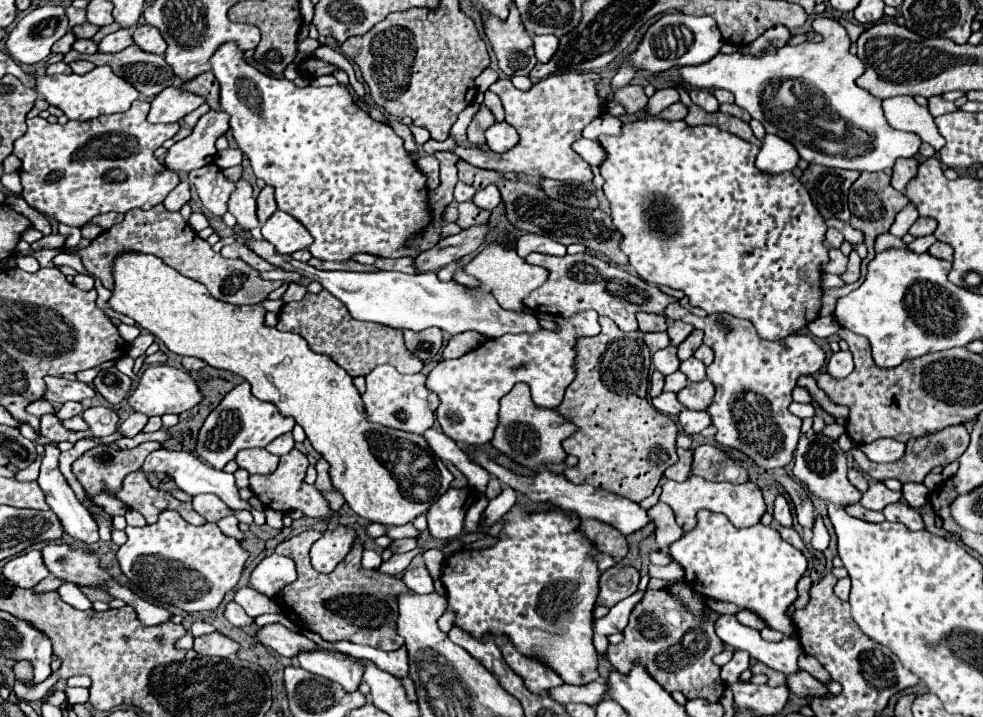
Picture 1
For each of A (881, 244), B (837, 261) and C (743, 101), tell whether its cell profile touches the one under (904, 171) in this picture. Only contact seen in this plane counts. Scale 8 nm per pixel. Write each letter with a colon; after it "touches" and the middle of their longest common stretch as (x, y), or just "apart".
A: apart
B: apart
C: touches (900, 158)

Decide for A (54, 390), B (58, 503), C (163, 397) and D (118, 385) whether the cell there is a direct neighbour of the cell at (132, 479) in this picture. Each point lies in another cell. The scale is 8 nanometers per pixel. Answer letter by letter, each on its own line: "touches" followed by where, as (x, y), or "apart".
A: apart
B: apart
C: apart
D: apart

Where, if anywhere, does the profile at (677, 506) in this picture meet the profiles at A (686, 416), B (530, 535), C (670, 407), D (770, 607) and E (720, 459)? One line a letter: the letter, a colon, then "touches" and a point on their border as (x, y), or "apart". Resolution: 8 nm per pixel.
A: apart
B: apart
C: apart
D: touches (724, 515)
E: touches (719, 481)

